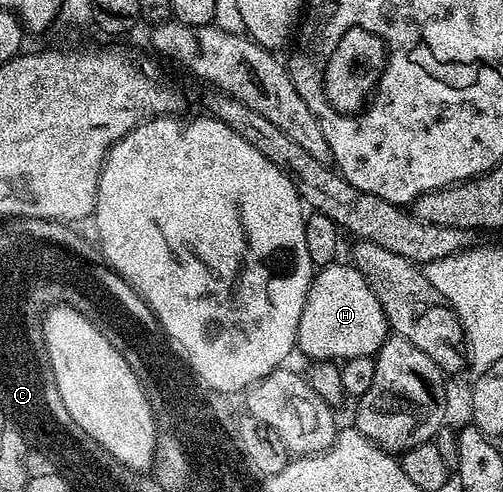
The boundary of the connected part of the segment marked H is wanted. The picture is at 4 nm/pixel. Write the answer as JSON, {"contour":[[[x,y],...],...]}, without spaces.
{"contour":[[[331,264],[315,271],[312,286],[302,308],[302,320],[298,335],[299,353],[309,354],[312,360],[345,360],[352,357],[373,357],[380,352],[381,346],[390,338],[388,318],[380,301],[374,296],[368,279],[356,271],[355,266]]]}

